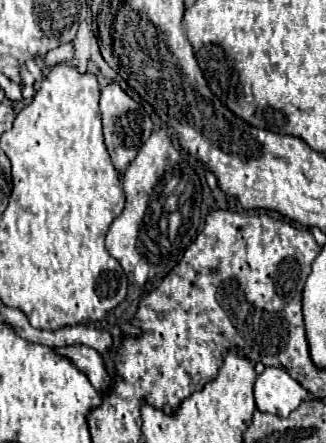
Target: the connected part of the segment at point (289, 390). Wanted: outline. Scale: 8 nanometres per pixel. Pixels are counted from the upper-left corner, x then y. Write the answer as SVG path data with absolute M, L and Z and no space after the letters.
M265 368L255 382L255 404L261 412L287 418L309 392L283 368Z

